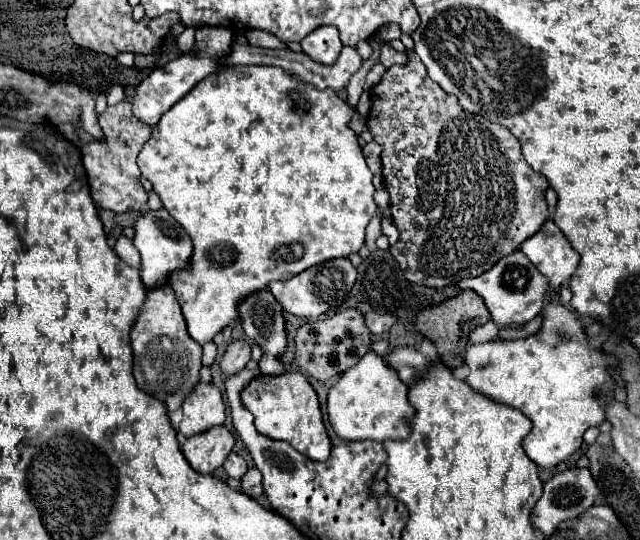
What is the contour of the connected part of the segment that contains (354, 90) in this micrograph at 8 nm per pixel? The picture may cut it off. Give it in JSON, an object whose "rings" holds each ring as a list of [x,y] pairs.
{"rings":[[[378,38],[372,40],[372,48],[374,48],[372,58],[364,62],[364,66],[360,68],[360,72],[356,72],[356,74],[350,78],[350,84],[346,86],[346,92],[348,92],[348,106],[352,106],[352,108],[356,108],[358,98],[360,98],[360,94],[362,94],[362,90],[364,90],[364,76],[366,76],[368,68],[378,62],[378,42],[380,42]]]}

